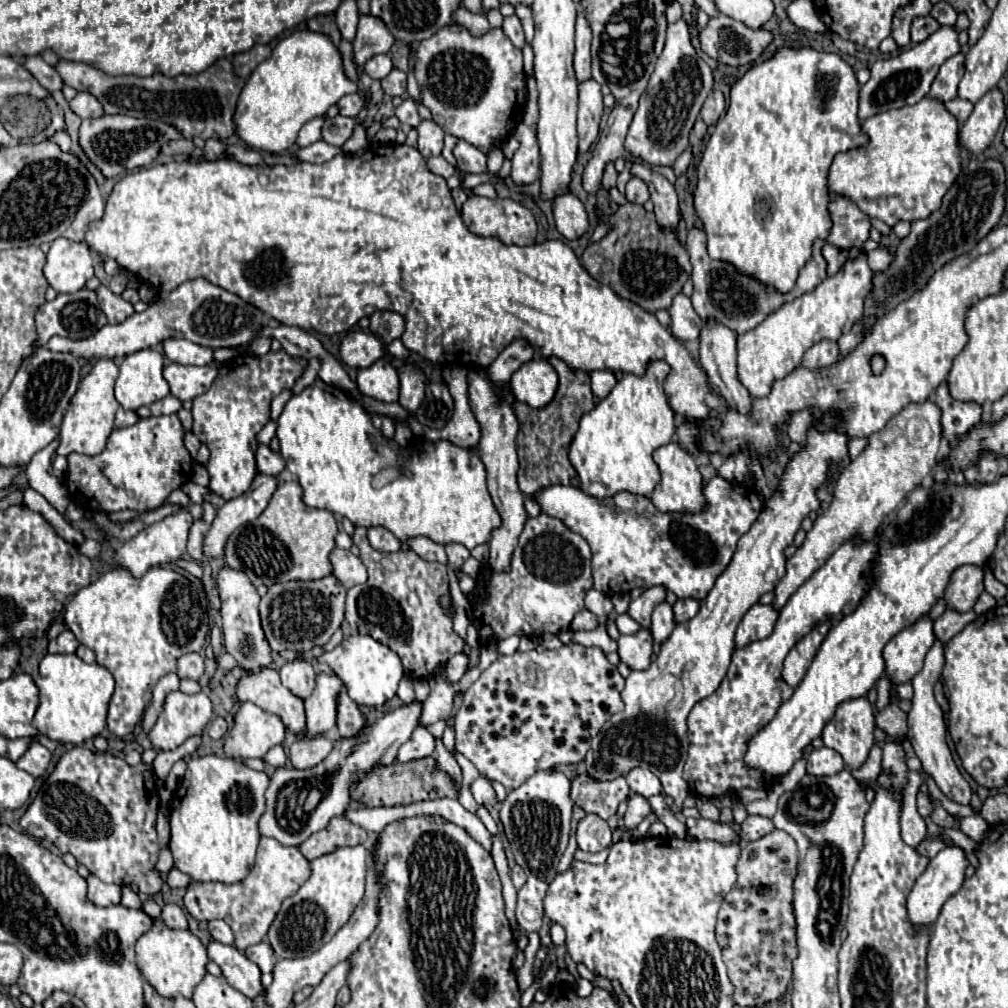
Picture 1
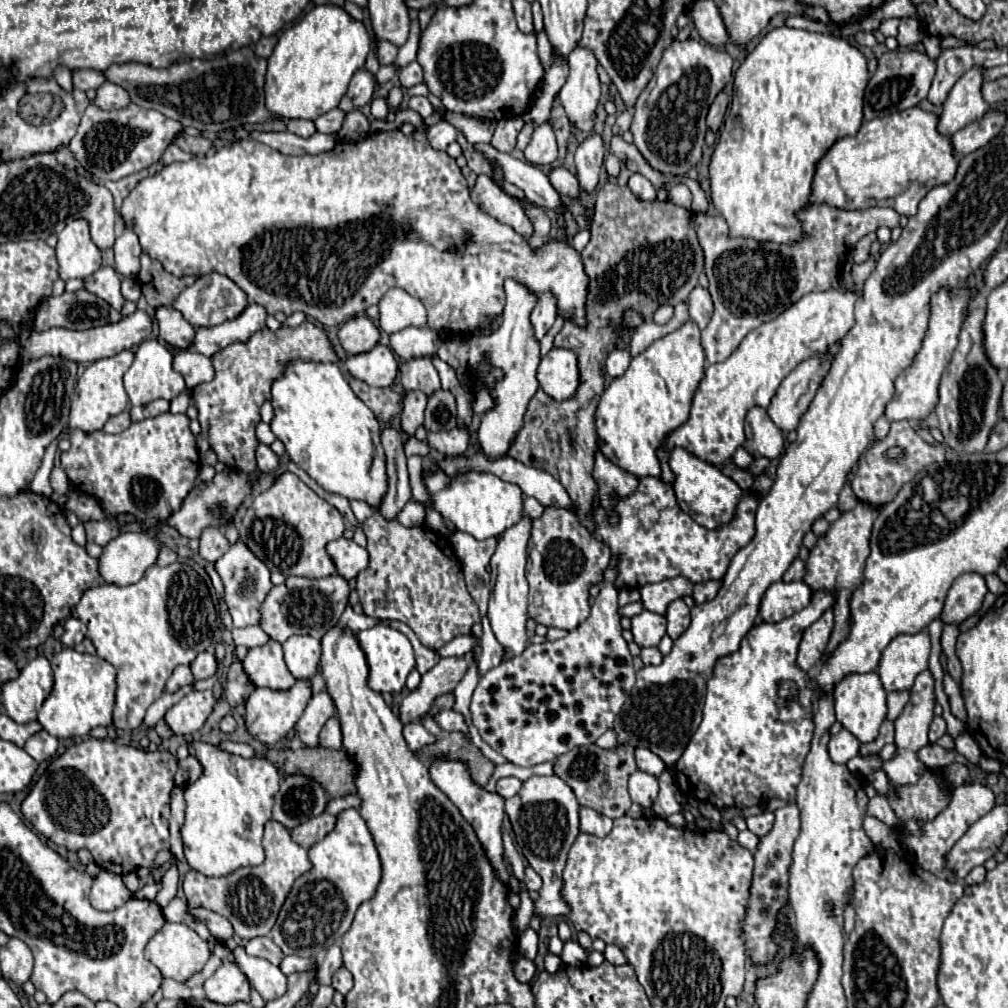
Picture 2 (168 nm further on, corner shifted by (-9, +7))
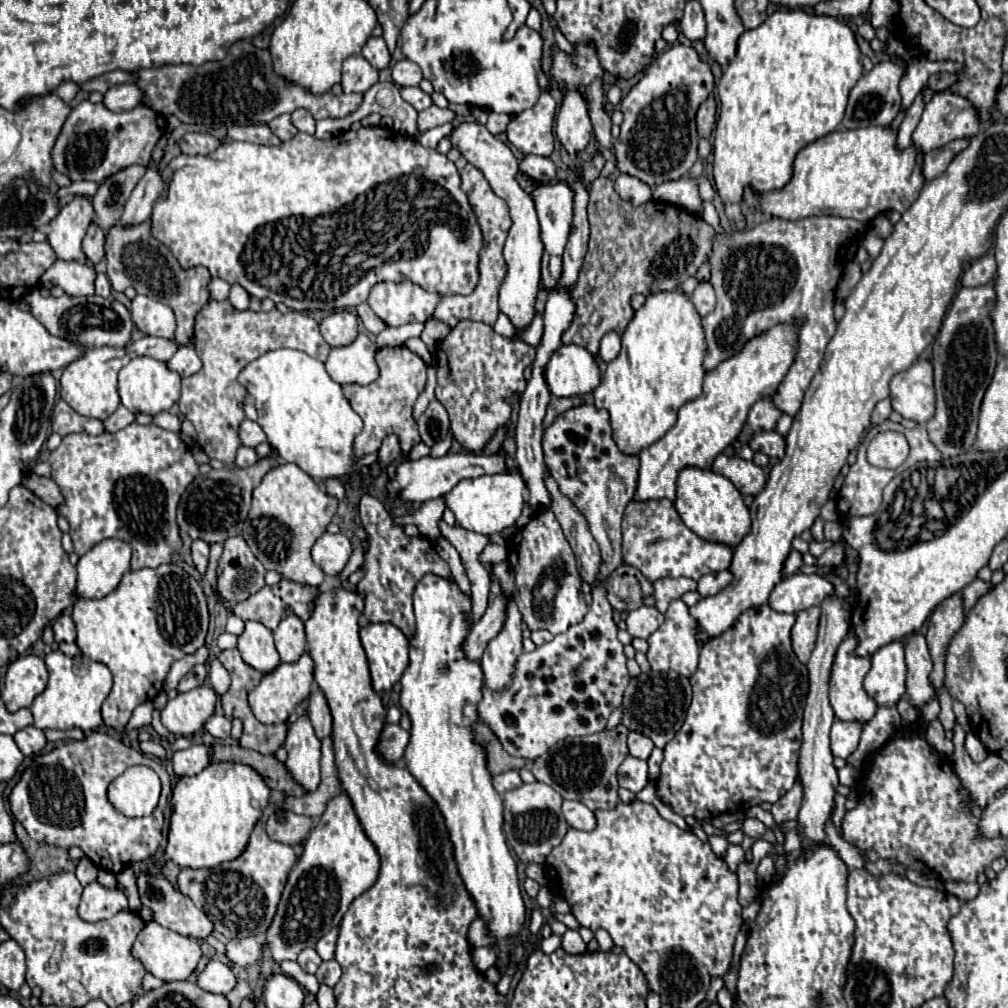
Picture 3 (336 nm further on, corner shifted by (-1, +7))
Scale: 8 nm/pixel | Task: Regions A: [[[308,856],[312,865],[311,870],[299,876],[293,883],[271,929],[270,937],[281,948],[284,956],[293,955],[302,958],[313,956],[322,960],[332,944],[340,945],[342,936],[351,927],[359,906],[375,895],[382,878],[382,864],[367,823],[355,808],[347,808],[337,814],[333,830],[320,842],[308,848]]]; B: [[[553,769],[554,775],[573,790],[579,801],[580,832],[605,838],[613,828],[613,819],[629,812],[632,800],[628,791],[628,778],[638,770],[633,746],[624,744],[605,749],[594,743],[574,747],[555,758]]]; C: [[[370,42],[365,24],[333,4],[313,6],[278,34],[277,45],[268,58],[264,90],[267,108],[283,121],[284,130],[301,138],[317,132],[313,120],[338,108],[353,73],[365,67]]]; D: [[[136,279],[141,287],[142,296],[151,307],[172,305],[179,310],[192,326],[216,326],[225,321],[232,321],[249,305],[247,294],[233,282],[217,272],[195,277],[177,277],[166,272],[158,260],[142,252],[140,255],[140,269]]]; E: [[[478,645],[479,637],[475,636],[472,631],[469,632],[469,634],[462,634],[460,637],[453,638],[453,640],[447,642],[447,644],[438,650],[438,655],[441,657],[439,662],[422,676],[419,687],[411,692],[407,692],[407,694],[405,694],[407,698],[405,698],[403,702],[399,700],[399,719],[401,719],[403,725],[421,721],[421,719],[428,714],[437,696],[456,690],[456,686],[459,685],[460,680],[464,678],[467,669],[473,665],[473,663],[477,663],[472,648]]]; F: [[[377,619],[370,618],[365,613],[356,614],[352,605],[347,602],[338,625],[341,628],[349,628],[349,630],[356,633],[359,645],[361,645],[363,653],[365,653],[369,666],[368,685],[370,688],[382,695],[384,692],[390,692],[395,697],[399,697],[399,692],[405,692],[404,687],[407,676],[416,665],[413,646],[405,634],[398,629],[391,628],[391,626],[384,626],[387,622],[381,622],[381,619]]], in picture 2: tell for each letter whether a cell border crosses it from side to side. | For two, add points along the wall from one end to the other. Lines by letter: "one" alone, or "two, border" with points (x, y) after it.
A: one
B: two, border (580, 806), (587, 805), (592, 807), (612, 819)
C: two, border (283, 121), (292, 117), (303, 117), (312, 121)
D: two, border (198, 277), (180, 292), (173, 304)
E: two, border (471, 651), (466, 651), (461, 655), (441, 657)
F: two, border (383, 625), (378, 622), (356, 633)

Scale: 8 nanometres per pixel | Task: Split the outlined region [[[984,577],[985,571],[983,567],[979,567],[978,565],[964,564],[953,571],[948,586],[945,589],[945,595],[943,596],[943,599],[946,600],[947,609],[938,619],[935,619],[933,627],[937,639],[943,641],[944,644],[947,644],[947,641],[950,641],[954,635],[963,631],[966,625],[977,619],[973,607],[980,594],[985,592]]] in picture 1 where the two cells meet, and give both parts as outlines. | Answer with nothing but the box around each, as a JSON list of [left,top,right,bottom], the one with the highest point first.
[[943,564,985,613],[934,608,977,644]]

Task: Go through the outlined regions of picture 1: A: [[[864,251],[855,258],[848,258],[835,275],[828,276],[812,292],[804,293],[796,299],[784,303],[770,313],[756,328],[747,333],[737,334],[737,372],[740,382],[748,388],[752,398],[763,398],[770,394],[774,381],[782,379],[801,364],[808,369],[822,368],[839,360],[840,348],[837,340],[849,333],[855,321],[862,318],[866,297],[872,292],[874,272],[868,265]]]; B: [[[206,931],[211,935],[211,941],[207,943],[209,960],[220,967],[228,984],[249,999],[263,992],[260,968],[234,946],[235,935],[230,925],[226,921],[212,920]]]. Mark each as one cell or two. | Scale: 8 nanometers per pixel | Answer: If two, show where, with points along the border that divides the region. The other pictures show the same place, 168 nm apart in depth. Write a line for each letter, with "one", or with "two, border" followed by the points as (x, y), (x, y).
A: two, border (836, 341), (824, 338), (815, 342), (803, 353), (801, 363)
B: two, border (211, 938), (222, 942), (233, 946)

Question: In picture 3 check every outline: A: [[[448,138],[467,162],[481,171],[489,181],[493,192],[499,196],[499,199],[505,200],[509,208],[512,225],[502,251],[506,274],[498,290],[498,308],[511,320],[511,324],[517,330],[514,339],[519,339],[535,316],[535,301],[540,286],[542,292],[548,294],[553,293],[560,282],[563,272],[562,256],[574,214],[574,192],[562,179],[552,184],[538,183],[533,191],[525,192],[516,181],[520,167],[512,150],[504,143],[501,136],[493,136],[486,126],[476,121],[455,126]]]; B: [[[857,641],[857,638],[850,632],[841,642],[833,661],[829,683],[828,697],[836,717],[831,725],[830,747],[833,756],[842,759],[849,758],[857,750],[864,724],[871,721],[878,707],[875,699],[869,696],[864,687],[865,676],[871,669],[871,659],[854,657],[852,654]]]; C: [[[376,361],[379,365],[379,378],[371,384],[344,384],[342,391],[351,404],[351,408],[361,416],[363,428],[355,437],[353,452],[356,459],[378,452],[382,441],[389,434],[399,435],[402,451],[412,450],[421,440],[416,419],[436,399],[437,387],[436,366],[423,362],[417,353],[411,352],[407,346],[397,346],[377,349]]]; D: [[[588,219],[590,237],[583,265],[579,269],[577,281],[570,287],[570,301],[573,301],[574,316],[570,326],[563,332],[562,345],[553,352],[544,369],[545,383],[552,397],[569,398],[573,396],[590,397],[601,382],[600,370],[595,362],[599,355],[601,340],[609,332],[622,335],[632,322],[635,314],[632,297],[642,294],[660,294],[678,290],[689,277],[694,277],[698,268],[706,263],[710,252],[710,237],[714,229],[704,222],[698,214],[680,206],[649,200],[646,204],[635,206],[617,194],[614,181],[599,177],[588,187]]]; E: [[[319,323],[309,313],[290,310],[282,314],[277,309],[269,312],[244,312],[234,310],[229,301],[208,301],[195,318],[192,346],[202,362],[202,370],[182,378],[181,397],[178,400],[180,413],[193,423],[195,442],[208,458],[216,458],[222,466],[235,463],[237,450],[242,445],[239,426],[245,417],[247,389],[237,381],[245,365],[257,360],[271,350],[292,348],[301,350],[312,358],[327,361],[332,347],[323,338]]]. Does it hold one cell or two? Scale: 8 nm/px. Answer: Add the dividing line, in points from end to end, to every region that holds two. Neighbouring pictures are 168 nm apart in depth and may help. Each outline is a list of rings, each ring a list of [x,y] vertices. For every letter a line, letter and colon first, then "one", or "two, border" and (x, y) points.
A: two, border (530, 193), (538, 217), (541, 241), (544, 245), (539, 268), (540, 285)
B: two, border (836, 719), (860, 721), (863, 724)
C: two, border (427, 365), (425, 385), (412, 403), (411, 415), (415, 419)
D: two, border (562, 345), (576, 343), (584, 347), (594, 357)
E: one

